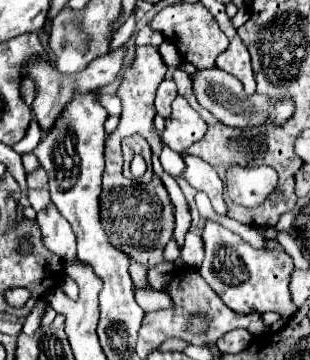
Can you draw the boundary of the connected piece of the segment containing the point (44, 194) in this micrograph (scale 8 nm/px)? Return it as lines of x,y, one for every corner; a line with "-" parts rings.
45,186
45,188
41,190
28,190
28,199
30,201
31,207
36,212
43,210
52,202
49,196
50,193
48,186

